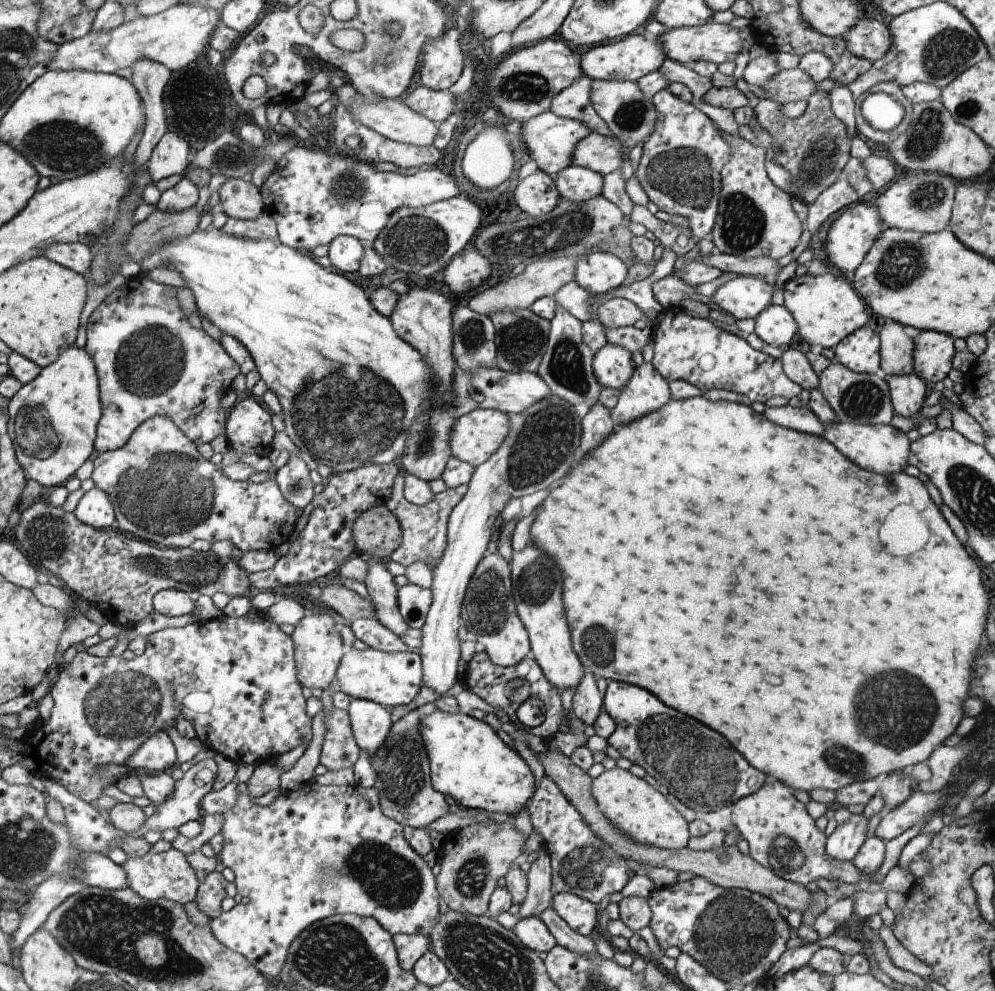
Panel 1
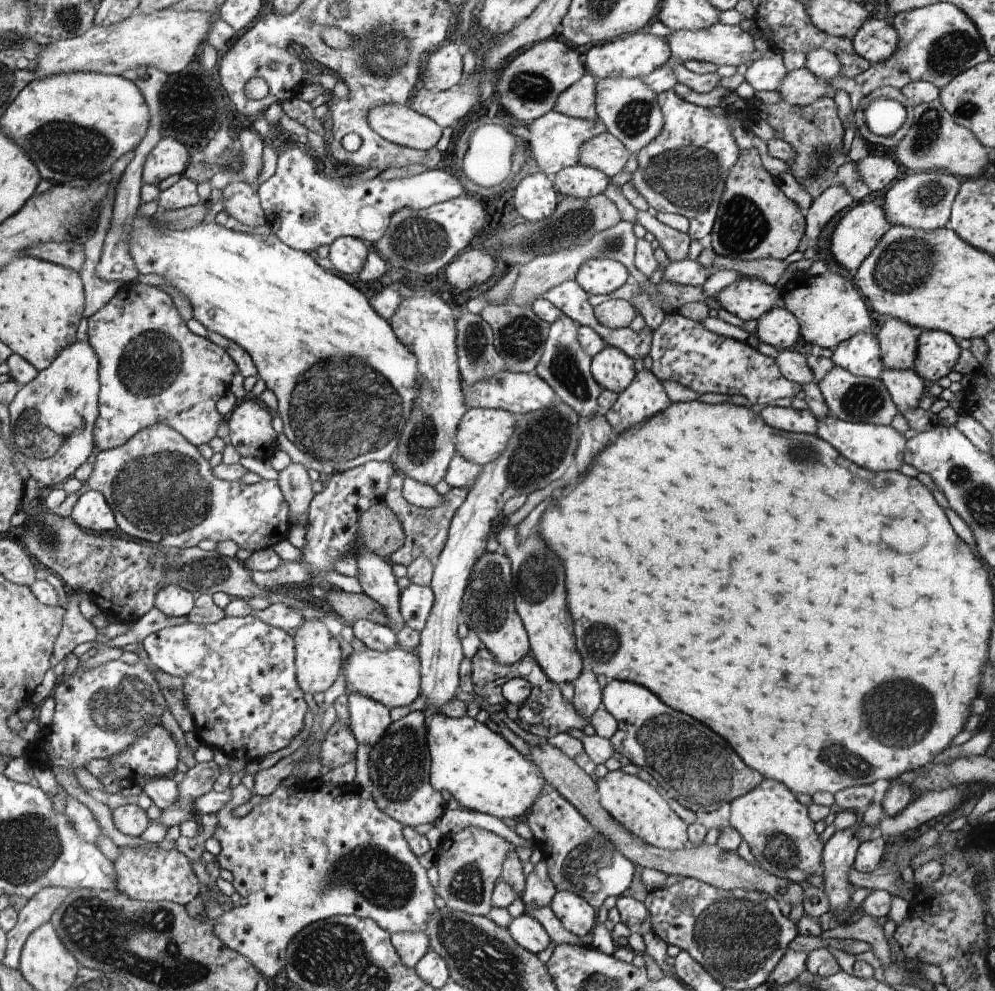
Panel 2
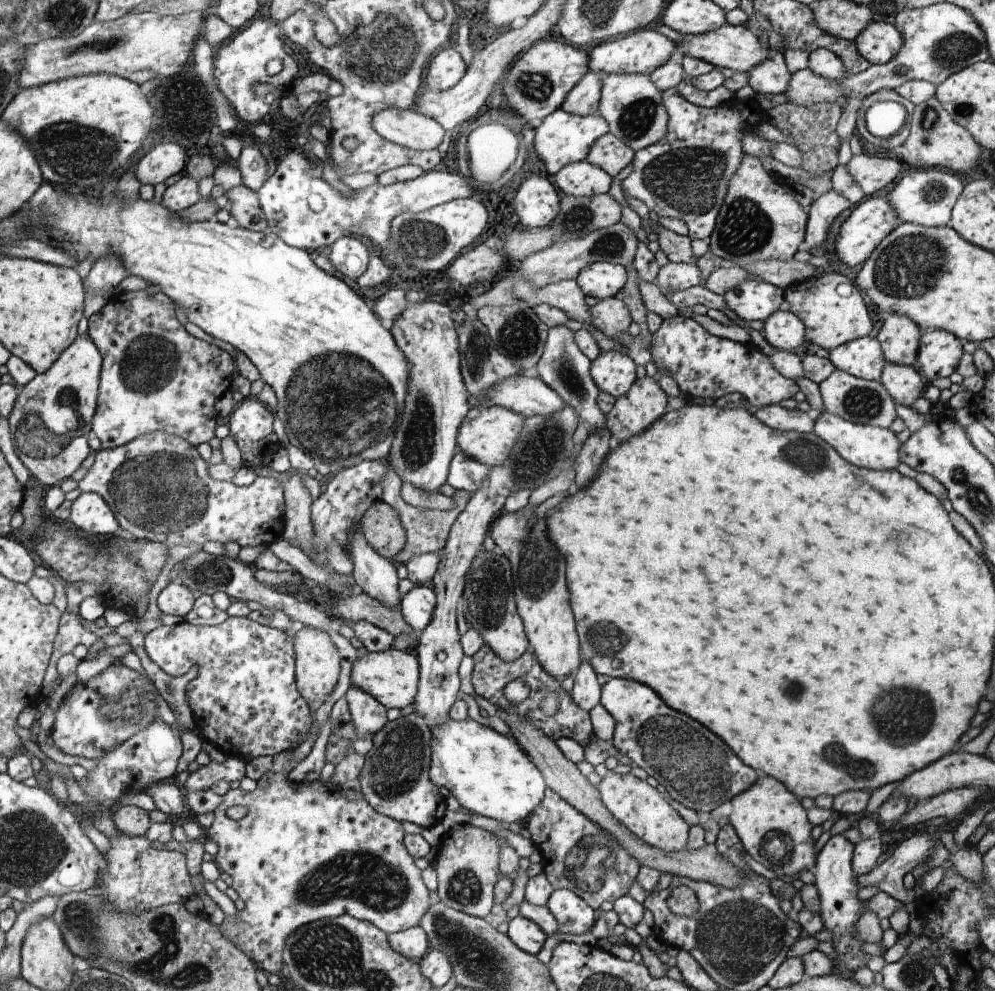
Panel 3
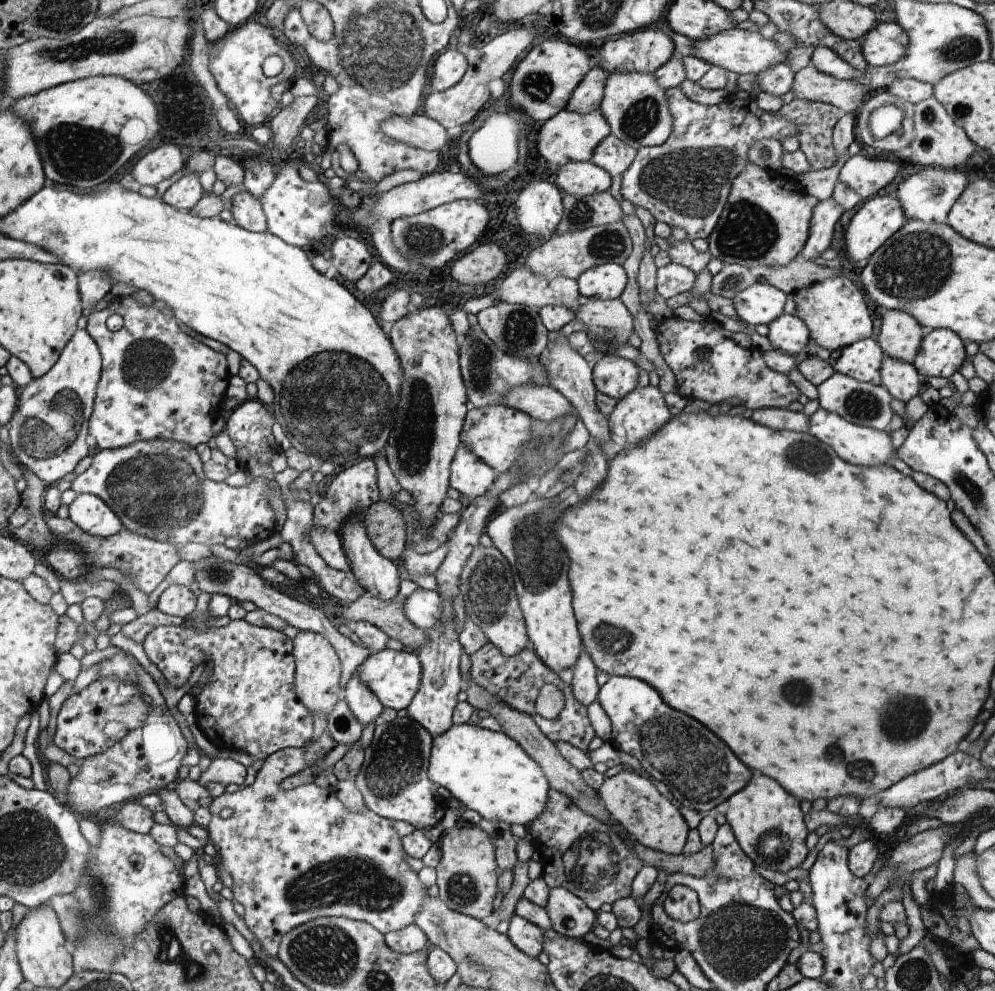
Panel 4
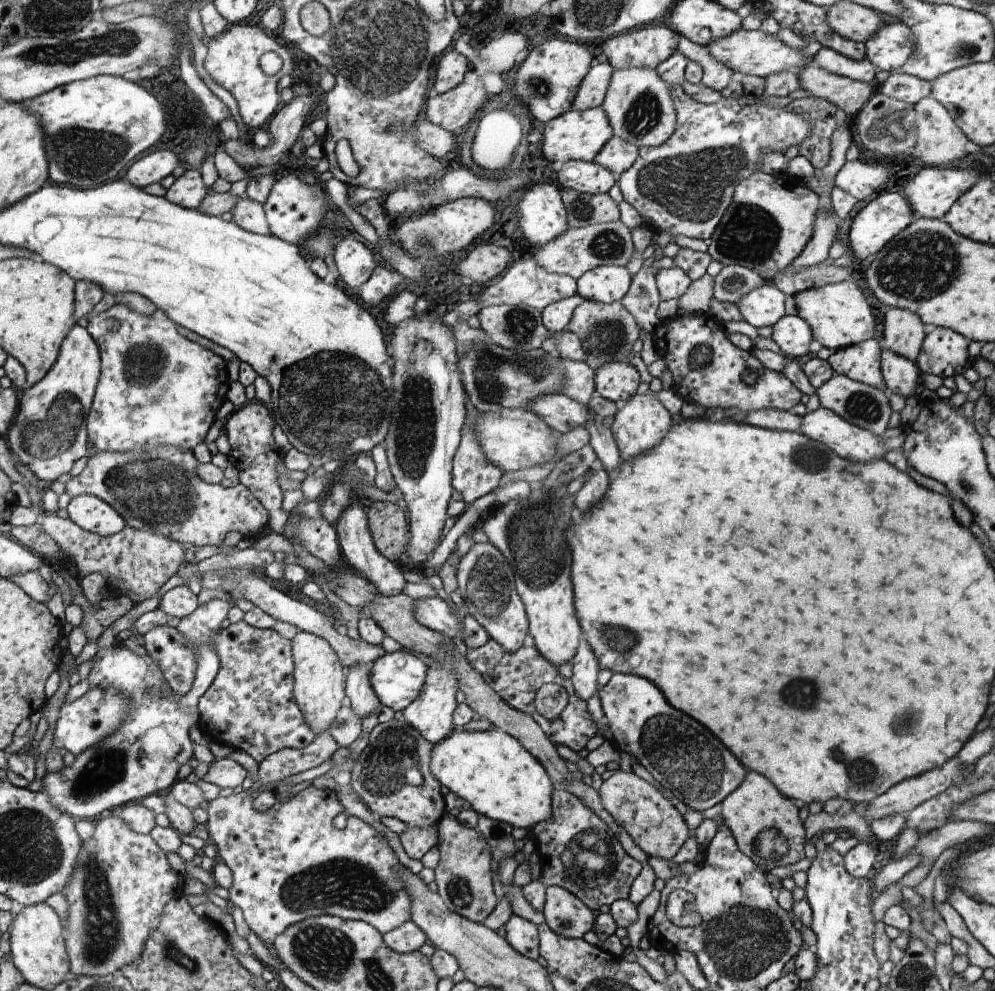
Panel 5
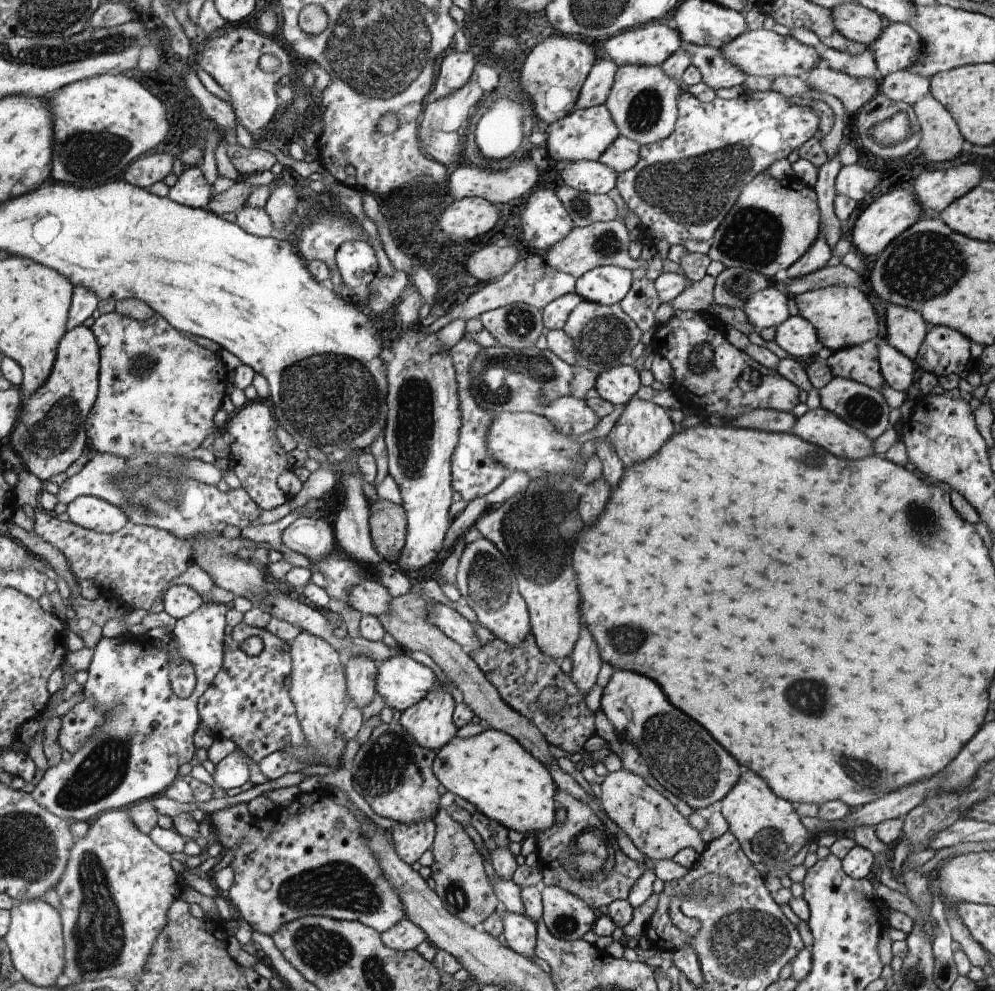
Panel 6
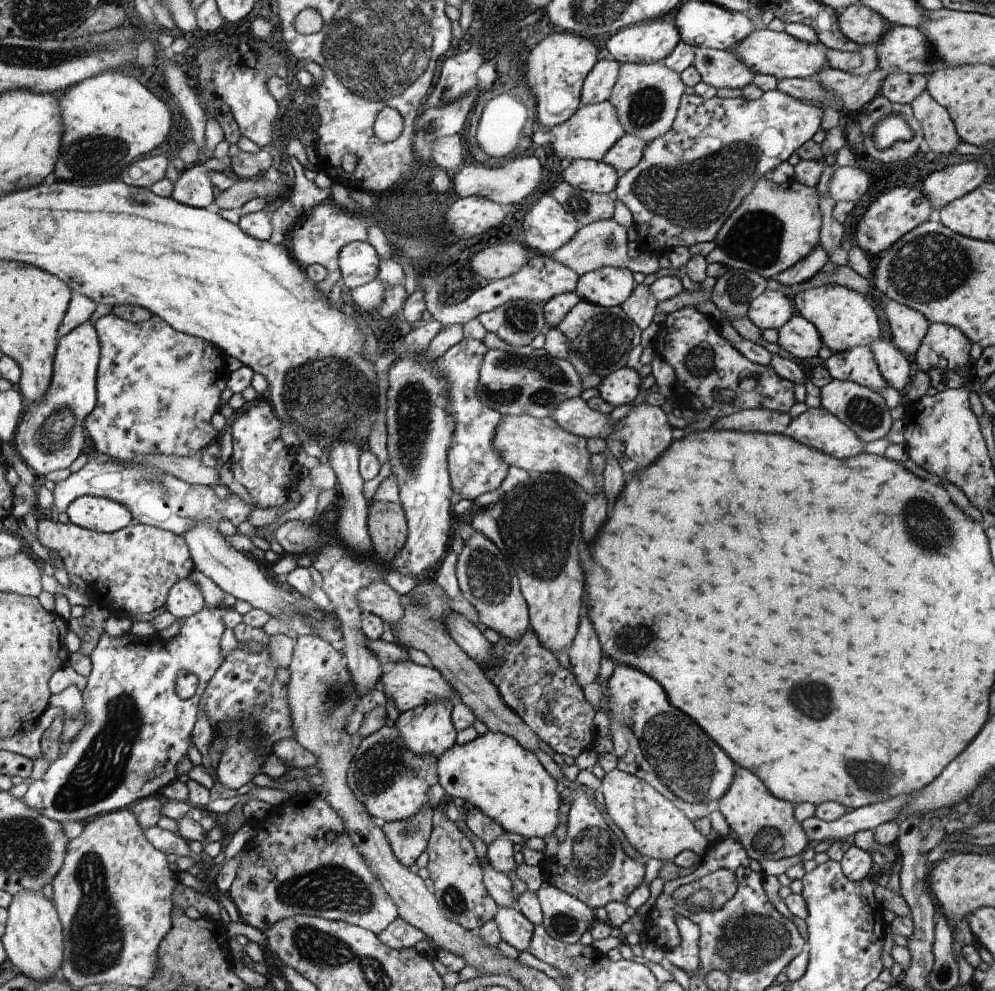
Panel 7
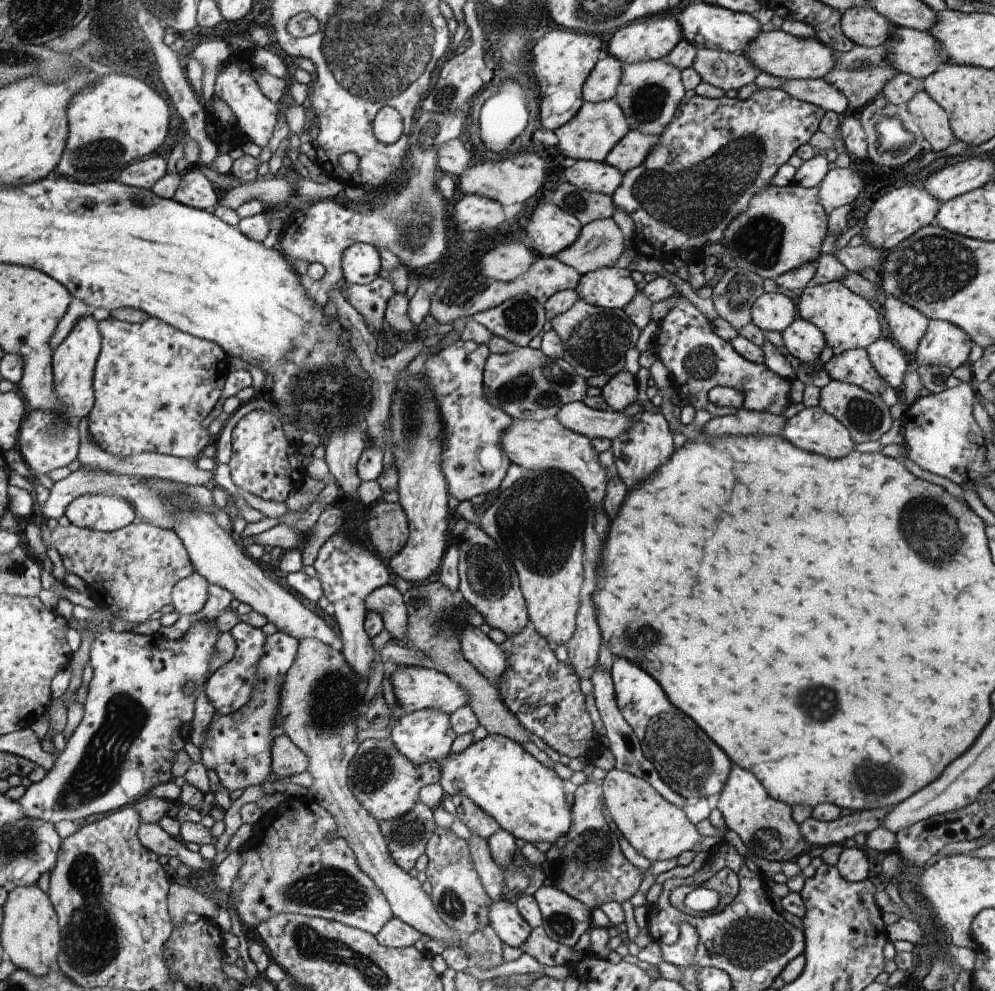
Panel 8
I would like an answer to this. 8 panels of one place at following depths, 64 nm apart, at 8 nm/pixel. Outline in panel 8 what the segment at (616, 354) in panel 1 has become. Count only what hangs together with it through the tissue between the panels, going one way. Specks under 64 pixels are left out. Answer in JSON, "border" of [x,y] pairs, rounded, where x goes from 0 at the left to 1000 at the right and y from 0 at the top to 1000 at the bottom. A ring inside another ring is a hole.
{"border":[[[630,372],[619,376],[605,392],[604,401],[615,415],[623,416],[641,402],[639,378]]]}

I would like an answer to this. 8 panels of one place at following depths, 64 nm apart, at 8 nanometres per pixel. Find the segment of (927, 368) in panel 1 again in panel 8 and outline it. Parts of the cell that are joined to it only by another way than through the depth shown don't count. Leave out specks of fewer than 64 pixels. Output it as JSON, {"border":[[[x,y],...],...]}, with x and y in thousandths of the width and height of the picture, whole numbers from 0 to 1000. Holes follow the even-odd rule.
{"border":[[[934,322],[921,356],[924,368],[952,369],[959,373],[975,367],[976,341],[962,329],[943,322]]]}

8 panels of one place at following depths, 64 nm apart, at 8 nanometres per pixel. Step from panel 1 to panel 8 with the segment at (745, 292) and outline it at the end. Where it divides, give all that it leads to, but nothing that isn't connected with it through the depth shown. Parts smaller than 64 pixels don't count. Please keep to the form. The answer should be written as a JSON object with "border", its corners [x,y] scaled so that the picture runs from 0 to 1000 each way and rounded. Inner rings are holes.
{"border":[[[766,296],[755,313],[755,325],[769,334],[789,334],[802,319],[799,303],[788,297]]]}

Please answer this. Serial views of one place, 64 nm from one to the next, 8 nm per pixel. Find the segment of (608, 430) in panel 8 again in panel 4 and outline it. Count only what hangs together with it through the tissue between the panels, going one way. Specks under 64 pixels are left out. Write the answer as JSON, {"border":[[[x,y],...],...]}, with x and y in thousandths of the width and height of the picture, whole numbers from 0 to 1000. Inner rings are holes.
{"border":[[[525,388],[515,392],[508,404],[512,411],[532,418],[536,423],[553,426],[579,417],[575,407],[551,388]]]}

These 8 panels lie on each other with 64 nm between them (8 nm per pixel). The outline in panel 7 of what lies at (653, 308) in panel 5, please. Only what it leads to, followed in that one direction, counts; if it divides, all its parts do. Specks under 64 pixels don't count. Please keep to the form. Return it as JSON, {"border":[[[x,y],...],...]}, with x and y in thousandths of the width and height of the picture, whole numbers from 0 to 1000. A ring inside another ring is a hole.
{"border":[[[641,286],[635,299],[625,307],[625,311],[646,333],[655,327],[662,303],[655,297],[653,289]]]}

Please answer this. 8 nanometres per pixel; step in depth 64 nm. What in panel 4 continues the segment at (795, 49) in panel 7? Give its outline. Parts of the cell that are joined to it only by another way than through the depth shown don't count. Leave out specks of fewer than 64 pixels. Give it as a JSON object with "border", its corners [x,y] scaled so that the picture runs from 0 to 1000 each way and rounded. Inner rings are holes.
{"border":[[[746,28],[730,29],[729,32],[719,34],[717,37],[695,41],[697,58],[709,61],[715,66],[722,66],[724,69],[736,71],[743,76],[764,74],[766,70],[772,70],[773,67],[781,66],[783,63],[789,63],[791,53],[782,51],[775,39],[767,38],[764,32],[749,30]]]}

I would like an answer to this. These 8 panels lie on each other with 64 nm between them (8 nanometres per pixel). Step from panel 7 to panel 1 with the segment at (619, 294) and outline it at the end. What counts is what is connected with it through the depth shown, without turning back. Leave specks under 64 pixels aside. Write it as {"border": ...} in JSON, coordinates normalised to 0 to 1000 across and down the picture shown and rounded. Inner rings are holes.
{"border":[[[593,253],[582,258],[578,284],[590,296],[599,299],[621,291],[630,279],[631,266],[618,256]]]}

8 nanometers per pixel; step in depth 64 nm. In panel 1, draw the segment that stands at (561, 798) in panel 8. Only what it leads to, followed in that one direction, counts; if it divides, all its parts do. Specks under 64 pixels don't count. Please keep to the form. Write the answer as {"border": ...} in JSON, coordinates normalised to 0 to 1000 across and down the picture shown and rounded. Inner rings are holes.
{"border":[[[439,715],[425,723],[422,739],[434,773],[434,790],[468,816],[520,822],[539,799],[536,779],[519,757],[513,757],[488,727]]]}

